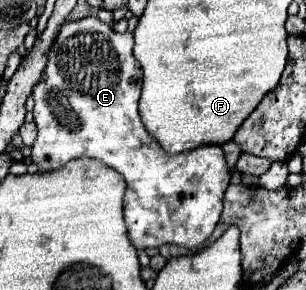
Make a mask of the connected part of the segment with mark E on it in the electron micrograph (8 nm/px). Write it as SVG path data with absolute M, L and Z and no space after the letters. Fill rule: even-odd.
M96 16L62 24L46 54L48 60L40 82L32 90L34 122L38 126L38 138L32 144L32 162L38 166L38 172L52 172L66 166L70 160L82 158L92 158L114 168L126 180L124 222L136 250L160 248L162 244L198 248L214 232L222 210L224 190L230 182L224 152L218 144L202 144L198 146L198 152L180 152L172 156L142 128L138 116L142 70L132 56L132 46L134 36L130 32L114 32Z

